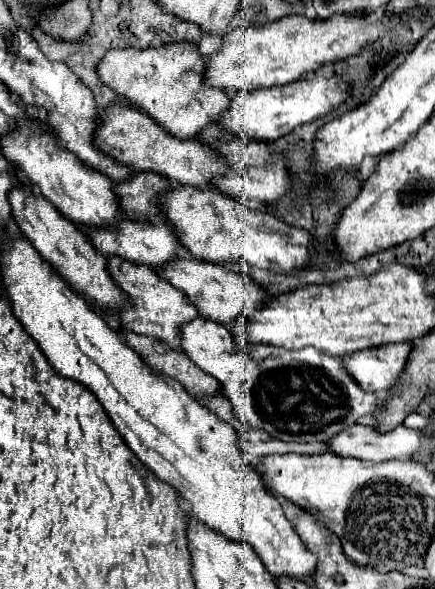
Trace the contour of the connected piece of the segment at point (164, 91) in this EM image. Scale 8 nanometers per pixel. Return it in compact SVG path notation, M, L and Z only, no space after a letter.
M170 43L162 49L112 49L98 63L100 79L112 87L118 95L126 97L134 107L144 109L164 129L180 139L192 139L200 135L204 127L216 123L220 115L232 103L230 91L208 87L204 83L206 59L198 51L198 43Z

